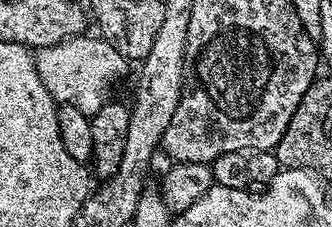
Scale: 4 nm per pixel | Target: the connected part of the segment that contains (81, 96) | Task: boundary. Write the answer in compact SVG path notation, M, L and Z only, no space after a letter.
M75 36L63 44L45 46L34 53L37 74L41 74L41 82L45 82L45 90L49 90L56 105L77 106L81 114L89 117L108 104L111 79L125 75L129 68L128 60L108 40L92 36Z

